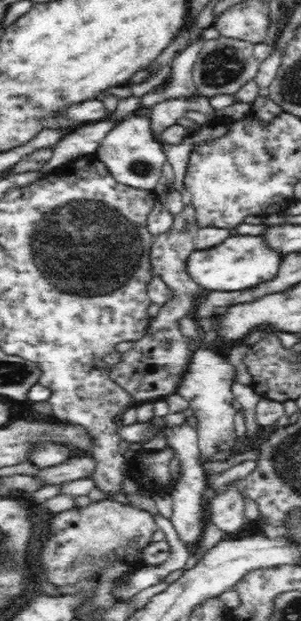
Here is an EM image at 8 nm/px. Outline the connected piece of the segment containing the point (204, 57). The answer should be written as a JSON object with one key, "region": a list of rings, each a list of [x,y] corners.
{"region":[[[217,37],[205,41],[192,71],[193,81],[200,96],[213,98],[220,94],[235,95],[259,73],[260,64],[254,57],[255,44],[241,39]]]}

